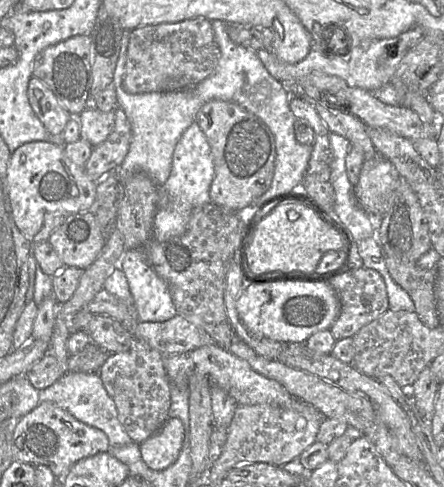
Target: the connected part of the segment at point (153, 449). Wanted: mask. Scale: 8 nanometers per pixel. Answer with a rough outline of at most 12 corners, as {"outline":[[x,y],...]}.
{"outline":[[168,418],[140,444],[150,469],[165,470],[179,457],[182,422]]}

